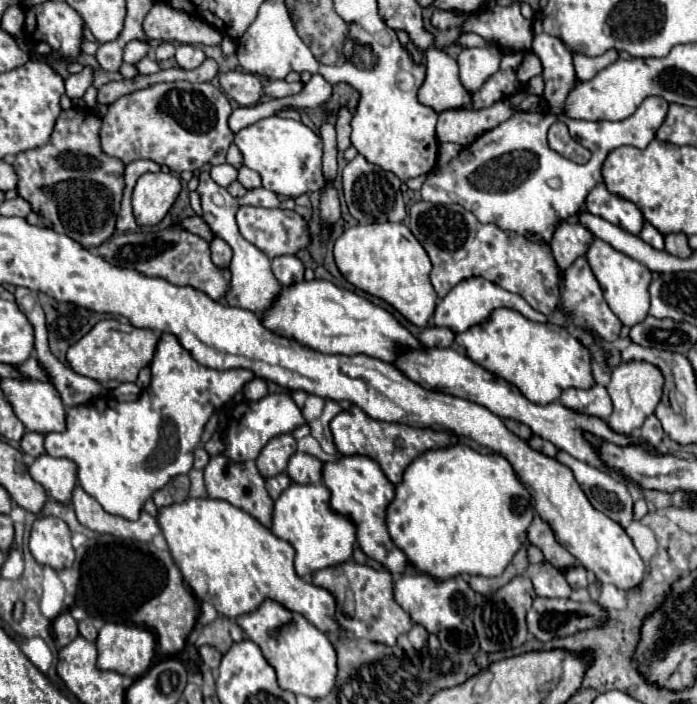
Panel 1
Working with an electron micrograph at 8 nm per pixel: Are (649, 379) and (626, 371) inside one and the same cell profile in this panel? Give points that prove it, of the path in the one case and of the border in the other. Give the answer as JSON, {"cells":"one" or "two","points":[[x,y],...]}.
{"cells":"one","points":[[638,368]]}

